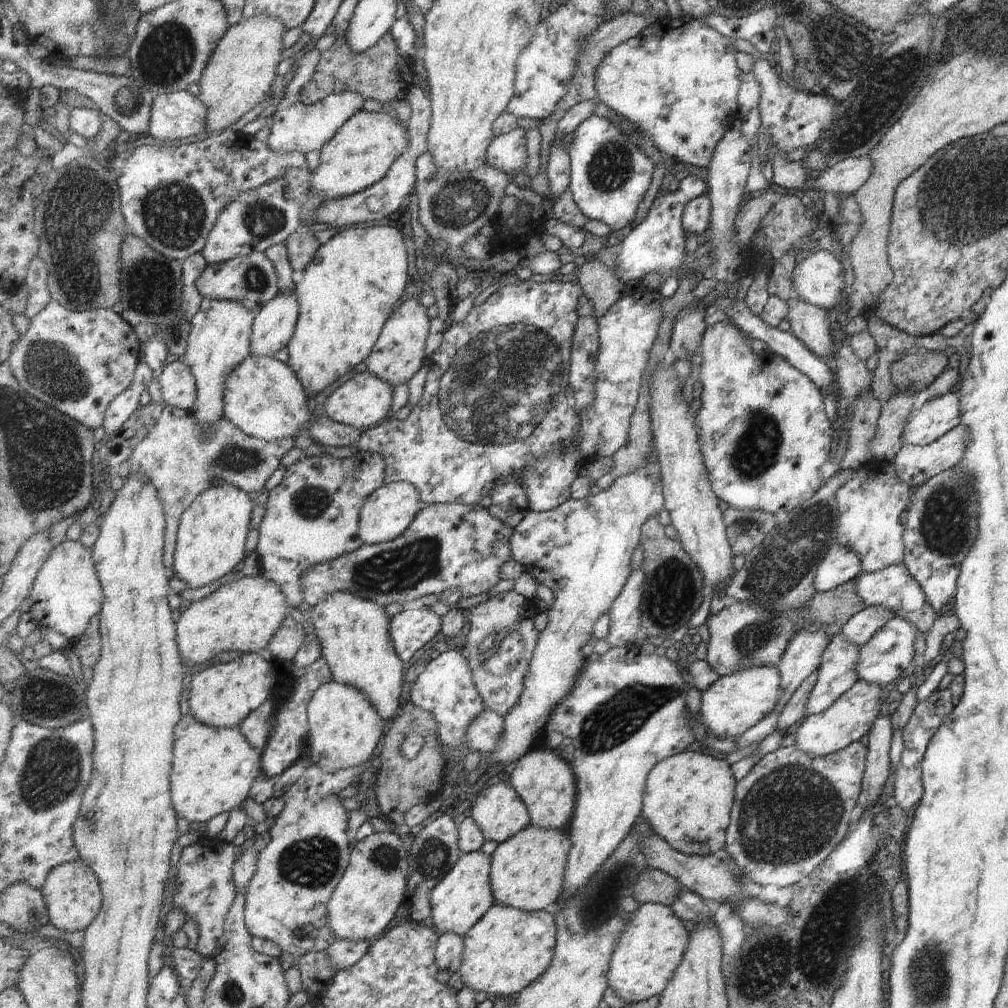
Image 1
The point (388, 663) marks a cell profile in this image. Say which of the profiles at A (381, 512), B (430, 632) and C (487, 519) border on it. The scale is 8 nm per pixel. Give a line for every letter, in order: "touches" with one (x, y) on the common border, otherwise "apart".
A: apart
B: touches (395, 643)
C: touches (351, 592)

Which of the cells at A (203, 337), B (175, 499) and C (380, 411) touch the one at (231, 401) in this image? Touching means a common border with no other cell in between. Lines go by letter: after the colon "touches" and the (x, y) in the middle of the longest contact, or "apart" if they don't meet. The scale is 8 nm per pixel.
A: touches (225, 382)
B: touches (255, 436)
C: touches (344, 423)

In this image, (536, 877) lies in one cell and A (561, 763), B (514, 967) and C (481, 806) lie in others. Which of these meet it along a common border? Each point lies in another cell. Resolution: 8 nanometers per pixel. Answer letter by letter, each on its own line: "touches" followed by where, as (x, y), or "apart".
A: touches (549, 828)
B: touches (522, 909)
C: touches (515, 834)

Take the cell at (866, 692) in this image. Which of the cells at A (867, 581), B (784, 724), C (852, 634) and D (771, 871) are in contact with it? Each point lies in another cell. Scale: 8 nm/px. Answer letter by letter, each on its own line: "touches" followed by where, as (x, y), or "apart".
A: apart
B: touches (798, 722)
C: apart
D: touches (822, 755)

